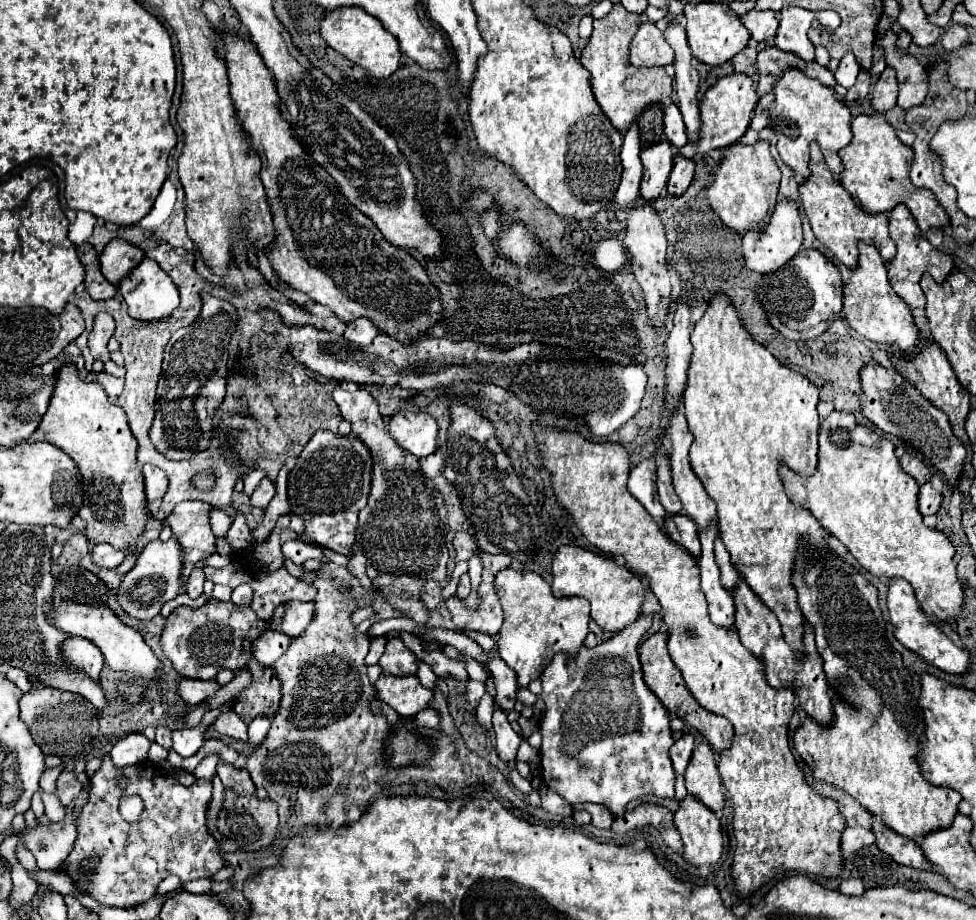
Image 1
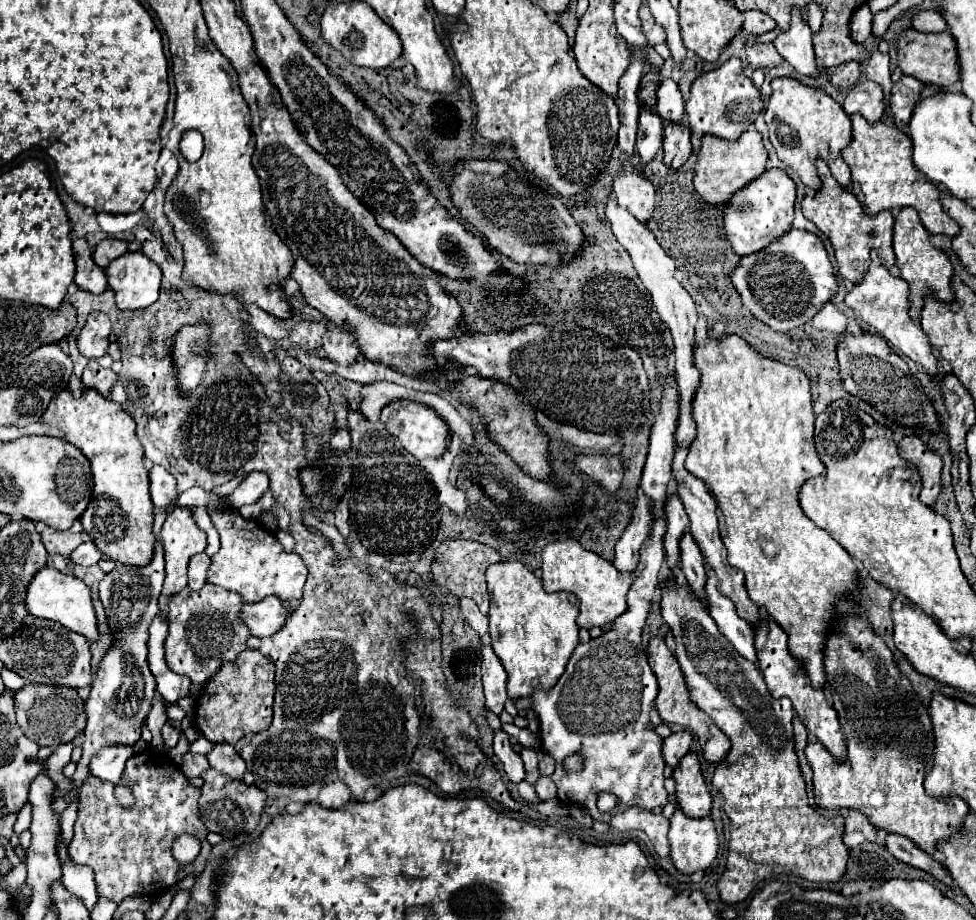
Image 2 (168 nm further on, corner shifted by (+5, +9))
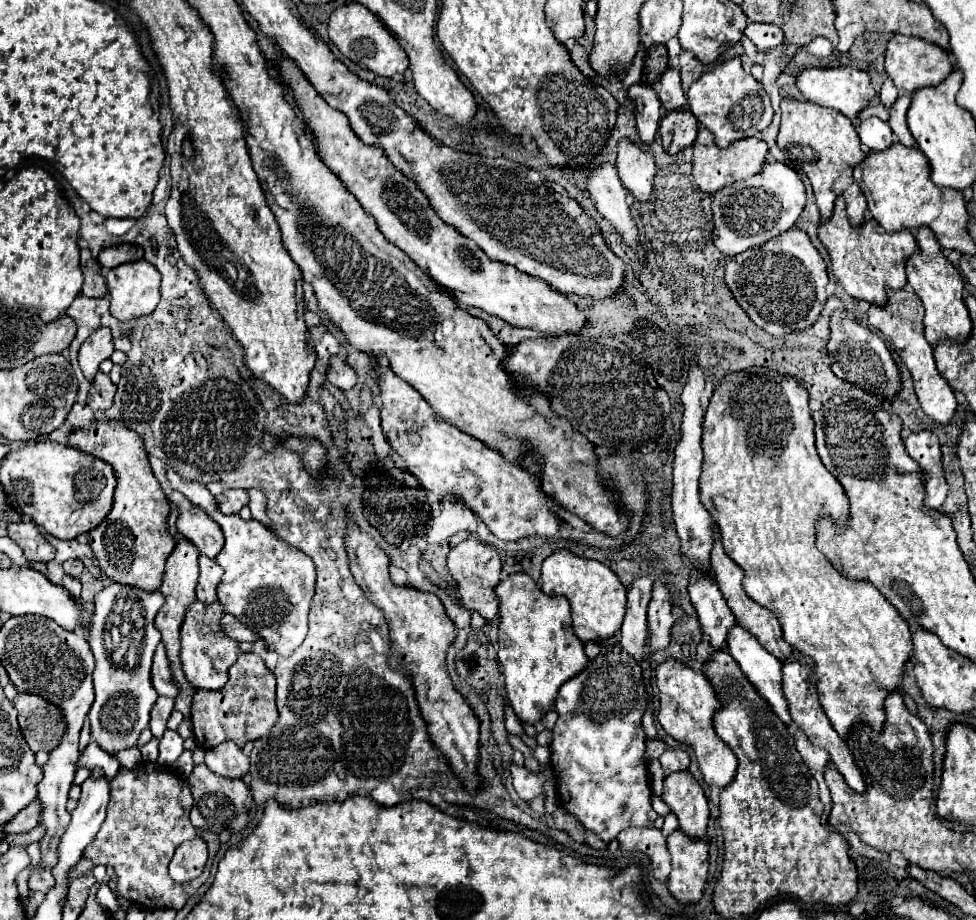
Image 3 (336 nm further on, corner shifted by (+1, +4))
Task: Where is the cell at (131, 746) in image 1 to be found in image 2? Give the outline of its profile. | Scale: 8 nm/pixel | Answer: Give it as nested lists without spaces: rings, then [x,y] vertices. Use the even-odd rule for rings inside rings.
[[[120,745],[120,747],[102,747],[94,759],[90,761],[90,773],[100,777],[102,781],[118,783],[120,775],[124,771],[124,763],[134,753],[132,745]]]

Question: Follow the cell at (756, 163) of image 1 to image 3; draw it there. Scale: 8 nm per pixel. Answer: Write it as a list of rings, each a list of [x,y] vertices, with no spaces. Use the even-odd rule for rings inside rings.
[[[706,128],[698,130],[698,136],[696,136],[692,148],[694,148],[692,176],[694,176],[696,184],[698,184],[698,188],[708,192],[708,194],[718,192],[726,184],[732,184],[736,180],[744,180],[748,176],[758,174],[762,170],[766,154],[768,154],[768,144],[764,140],[760,140],[760,138],[744,138],[744,140],[736,140],[728,148],[718,148],[714,144],[712,134]]]

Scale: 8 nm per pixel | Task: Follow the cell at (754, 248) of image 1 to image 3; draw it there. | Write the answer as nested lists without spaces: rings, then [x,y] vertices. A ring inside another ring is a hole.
[[[766,162],[756,176],[732,182],[712,196],[716,248],[736,256],[746,248],[760,246],[790,230],[806,204],[806,190],[796,170],[782,162]]]

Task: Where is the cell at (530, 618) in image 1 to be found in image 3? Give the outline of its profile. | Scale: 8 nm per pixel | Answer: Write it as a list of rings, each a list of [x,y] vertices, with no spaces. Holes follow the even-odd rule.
[[[510,574],[504,582],[498,584],[496,594],[500,600],[498,662],[502,664],[506,698],[522,724],[536,724],[554,706],[558,688],[566,680],[576,676],[576,672],[582,672],[586,668],[588,658],[584,654],[584,644],[574,636],[568,600],[564,596],[546,596],[528,574]]]

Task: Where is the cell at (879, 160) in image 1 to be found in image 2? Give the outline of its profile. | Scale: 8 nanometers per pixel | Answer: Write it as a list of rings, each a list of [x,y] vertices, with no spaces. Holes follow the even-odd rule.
[[[850,115],[852,121],[852,141],[842,149],[842,157],[850,167],[852,181],[860,185],[864,195],[864,211],[868,215],[876,215],[884,209],[900,209],[914,207],[920,215],[922,225],[930,233],[956,235],[960,231],[958,223],[954,223],[938,201],[938,187],[932,181],[926,181],[916,165],[912,163],[912,141],[900,129],[888,127],[880,123],[868,123],[862,115]]]

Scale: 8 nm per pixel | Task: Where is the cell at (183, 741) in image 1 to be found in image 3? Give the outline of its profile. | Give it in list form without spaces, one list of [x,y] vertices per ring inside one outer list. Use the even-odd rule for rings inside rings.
[[[166,730],[164,736],[162,736],[162,740],[160,740],[160,756],[158,756],[158,764],[166,768],[166,766],[170,766],[172,762],[176,762],[176,758],[184,752],[182,742],[184,742],[184,740],[180,738],[178,732]]]

